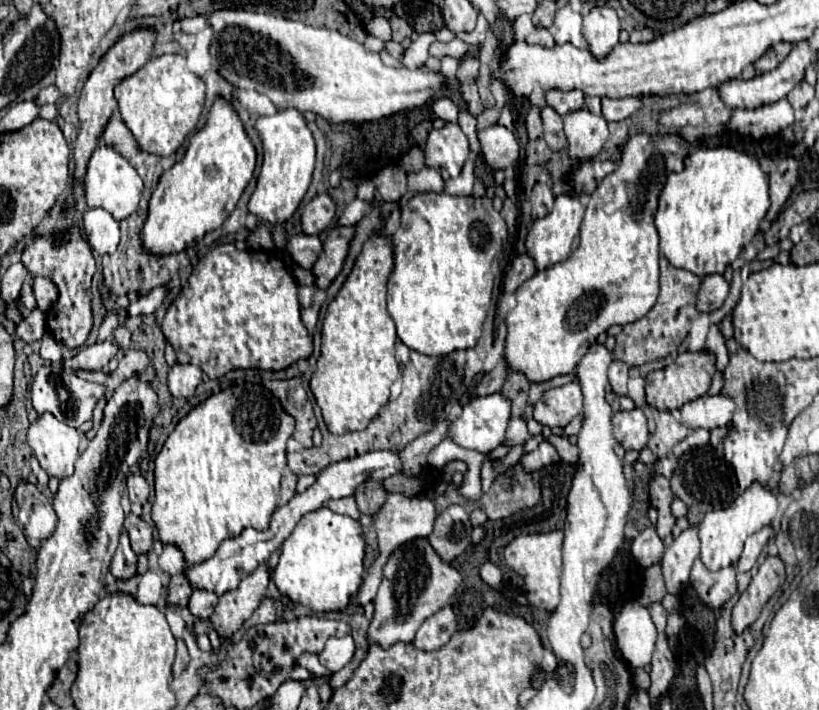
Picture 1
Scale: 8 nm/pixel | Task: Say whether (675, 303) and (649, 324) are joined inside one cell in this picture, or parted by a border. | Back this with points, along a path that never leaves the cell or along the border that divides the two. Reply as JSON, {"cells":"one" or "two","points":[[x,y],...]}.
{"cells":"one","points":[[663,315]]}

